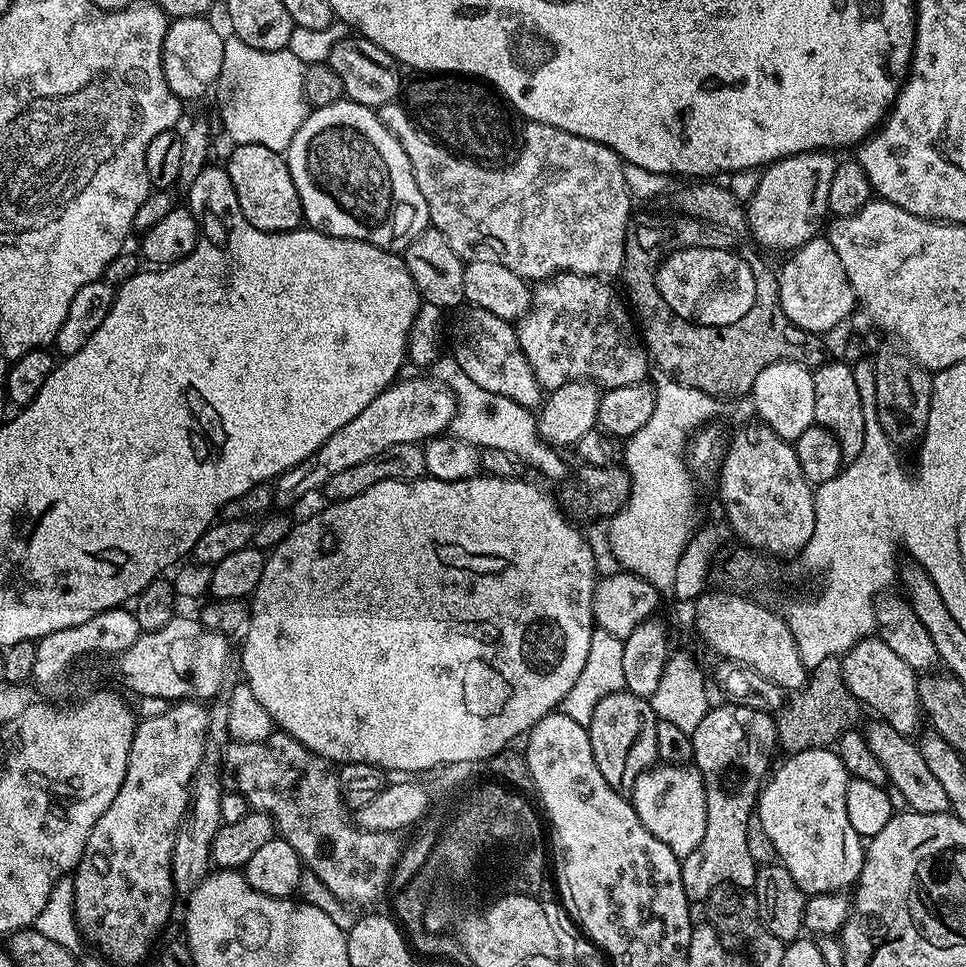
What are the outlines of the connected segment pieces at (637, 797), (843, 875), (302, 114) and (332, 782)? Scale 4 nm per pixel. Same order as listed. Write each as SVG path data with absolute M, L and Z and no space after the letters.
M665 762L649 768L634 782L630 803L642 826L646 826L658 842L666 842L677 858L698 850L698 842L702 842L702 834L706 834L706 794L699 768Z
M831 747L793 752L787 759L776 773L773 771L767 777L754 809L765 838L776 851L775 859L784 865L790 878L794 878L797 886L808 896L851 889L864 865L865 845L854 826L850 826L850 817L846 815L846 786L850 779L848 771Z
M334 20L324 30L313 30L294 26L290 36L287 50L283 52L267 52L254 50L254 46L246 46L238 37L229 35L225 39L223 51L222 70L214 85L214 95L220 103L218 115L223 121L223 131L228 132L233 145L253 144L266 146L270 150L281 154L287 153L294 134L302 126L302 122L310 111L307 97L304 96L304 74L306 66L327 63L329 54L334 46L350 34L348 24Z
M273 730L270 738L266 738L262 742L229 742L224 745L223 752L220 753L220 770L222 779L231 791L240 792L248 799L249 809L257 812L266 812L272 817L276 824L277 833L282 834L282 838L286 842L290 842L290 846L294 846L294 850L300 855L303 867L318 876L330 891L337 896L338 899L345 902L347 905L355 906L354 904L368 904L371 900L376 900L383 894L384 890L389 887L392 870L400 858L402 849L401 842L396 840L397 837L391 832L361 832L357 829L355 823L350 819L349 809L346 807L343 800L340 799L340 778L337 769L332 761L326 757L320 756L317 752L311 752L306 746L302 746L302 742L295 740L290 734Z

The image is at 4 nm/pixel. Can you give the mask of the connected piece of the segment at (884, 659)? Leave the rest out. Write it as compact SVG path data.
M863 638L858 640L848 652L844 653L840 660L842 678L850 690L850 694L865 709L868 708L879 719L885 720L894 730L910 734L916 726L916 718L920 718L922 709L916 682L918 679L917 669L906 666L886 642L879 638Z

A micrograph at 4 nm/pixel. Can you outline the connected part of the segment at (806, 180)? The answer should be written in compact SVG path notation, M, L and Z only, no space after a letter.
M828 150L818 152L799 152L793 156L784 156L773 164L767 165L760 172L760 181L752 196L746 200L746 228L764 248L773 248L776 252L791 253L810 242L814 236L821 235L826 221L829 219L828 199L830 198L830 182L834 182L834 170L837 157Z

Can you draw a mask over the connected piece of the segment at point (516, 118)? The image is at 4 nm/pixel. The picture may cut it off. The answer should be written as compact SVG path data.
M412 74L403 81L402 103L438 144L488 166L508 166L522 147L522 120L515 108L485 81L463 74Z

